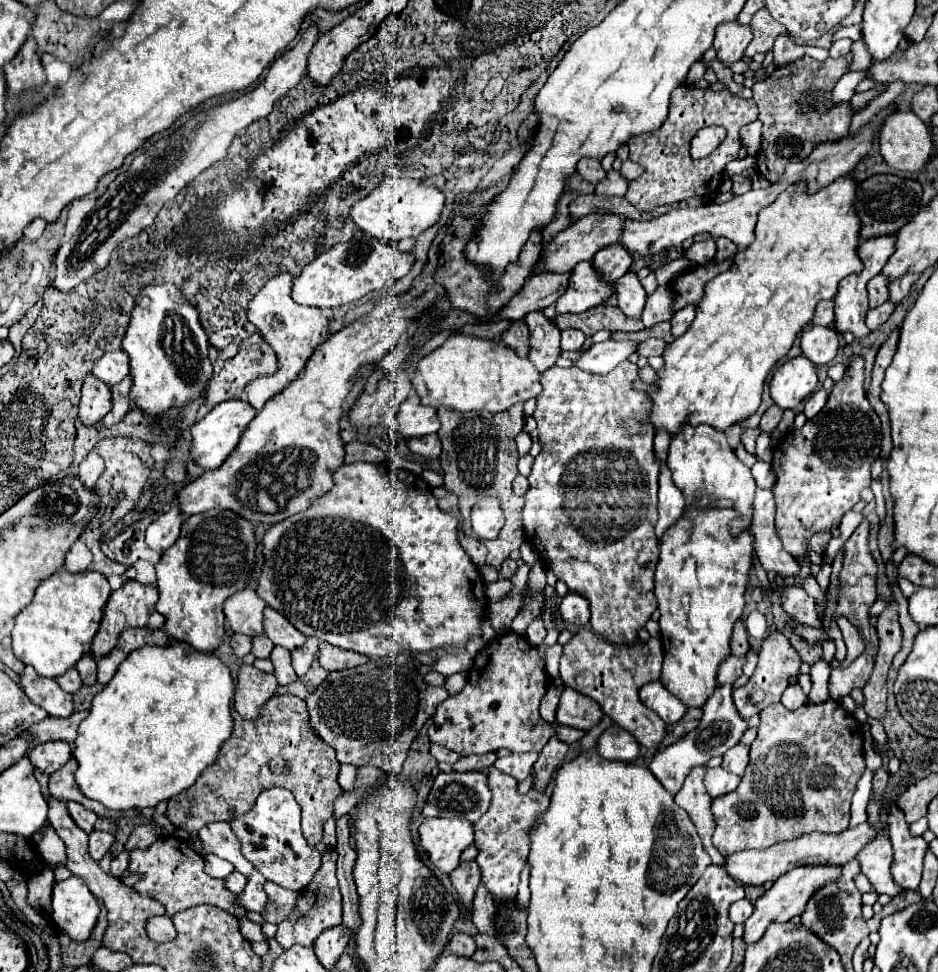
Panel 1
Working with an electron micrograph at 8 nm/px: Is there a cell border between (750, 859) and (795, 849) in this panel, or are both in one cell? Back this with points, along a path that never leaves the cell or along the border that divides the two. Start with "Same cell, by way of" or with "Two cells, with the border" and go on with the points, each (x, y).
Same cell, by way of (772, 855)

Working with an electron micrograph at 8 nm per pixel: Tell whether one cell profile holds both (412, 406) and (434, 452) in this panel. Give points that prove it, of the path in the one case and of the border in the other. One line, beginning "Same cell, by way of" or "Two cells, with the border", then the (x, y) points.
Two cells, with the border (403, 440), (437, 433)

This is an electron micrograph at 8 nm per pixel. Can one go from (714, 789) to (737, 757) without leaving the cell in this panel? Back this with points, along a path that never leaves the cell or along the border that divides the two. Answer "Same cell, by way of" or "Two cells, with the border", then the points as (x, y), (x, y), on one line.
Two cells, with the border (721, 766), (724, 770), (727, 770), (728, 772), (733, 772), (734, 774), (740, 775), (742, 777)

